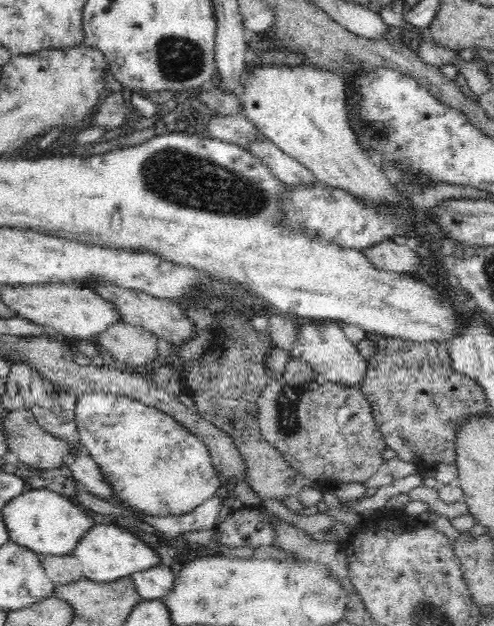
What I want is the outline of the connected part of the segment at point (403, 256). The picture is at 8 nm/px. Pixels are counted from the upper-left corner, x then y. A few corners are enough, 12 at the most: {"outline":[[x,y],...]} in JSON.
{"outline":[[391,239],[364,252],[377,269],[408,274],[421,252]]}

